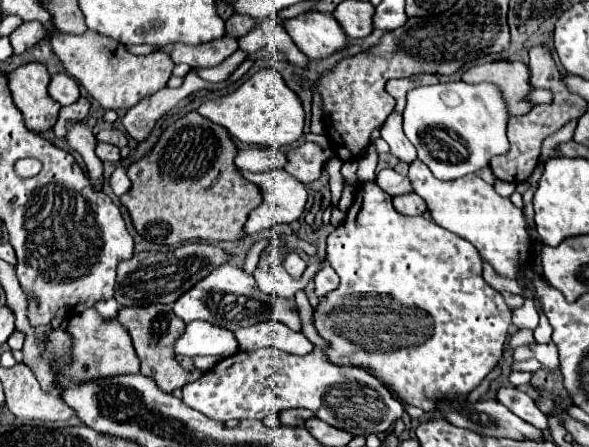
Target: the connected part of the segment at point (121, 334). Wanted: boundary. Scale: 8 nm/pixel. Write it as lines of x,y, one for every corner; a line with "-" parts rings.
91,307
79,315
73,315
69,319
67,329
73,337
73,361
69,367
65,367
65,375
73,377
75,381
89,381
89,379
111,377
111,375
139,373
139,357
135,353
131,335
117,321
117,317
105,319

